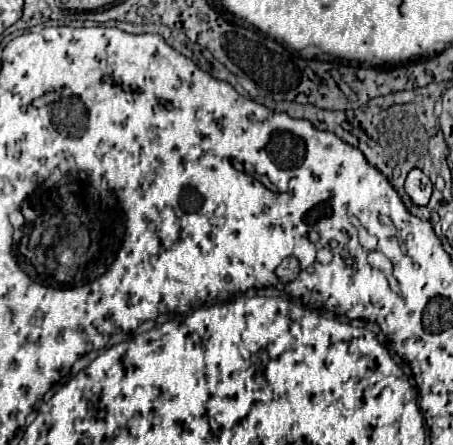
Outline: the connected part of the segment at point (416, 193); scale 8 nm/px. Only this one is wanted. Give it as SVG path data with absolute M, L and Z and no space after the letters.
M411 170L407 180L405 180L405 192L409 194L409 198L413 200L413 204L417 206L425 206L431 198L431 180L421 172L421 170Z

